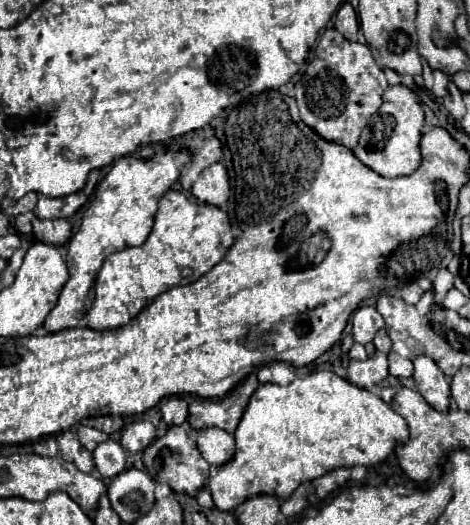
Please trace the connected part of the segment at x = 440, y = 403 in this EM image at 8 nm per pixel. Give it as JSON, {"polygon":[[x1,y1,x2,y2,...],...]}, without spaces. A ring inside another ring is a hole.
{"polygon":[[417,355,413,359,413,381,417,385,417,391,421,397,439,411,445,411,449,407,449,377,443,375,443,371,433,363,427,355]]}

